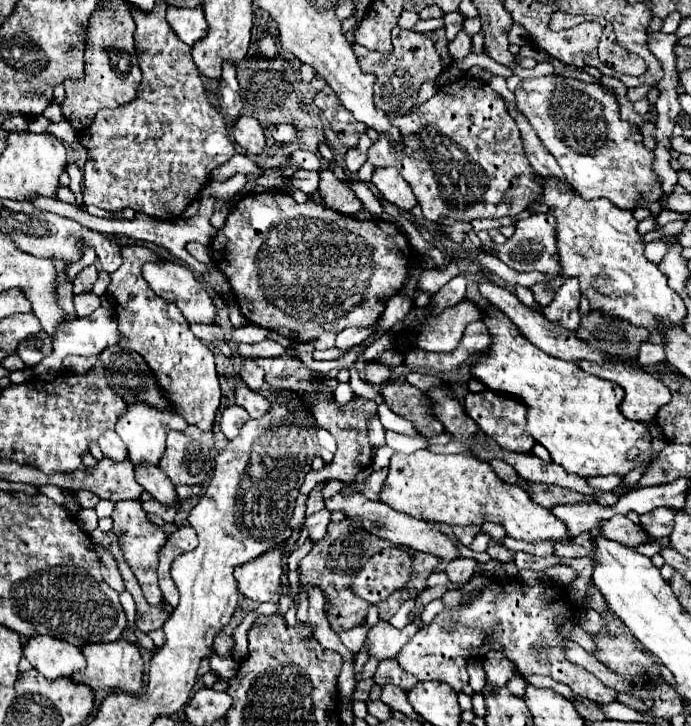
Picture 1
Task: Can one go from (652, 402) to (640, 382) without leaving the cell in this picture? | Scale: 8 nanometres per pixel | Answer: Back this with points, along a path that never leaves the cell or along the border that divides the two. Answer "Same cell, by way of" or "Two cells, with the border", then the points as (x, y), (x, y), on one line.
Same cell, by way of (649, 392)

